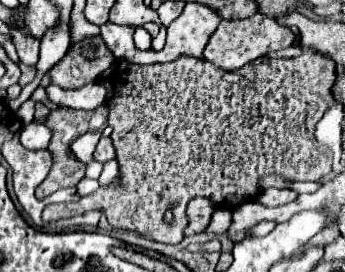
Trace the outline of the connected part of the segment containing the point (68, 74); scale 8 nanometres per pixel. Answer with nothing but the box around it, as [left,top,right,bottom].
[49,39,113,89]

